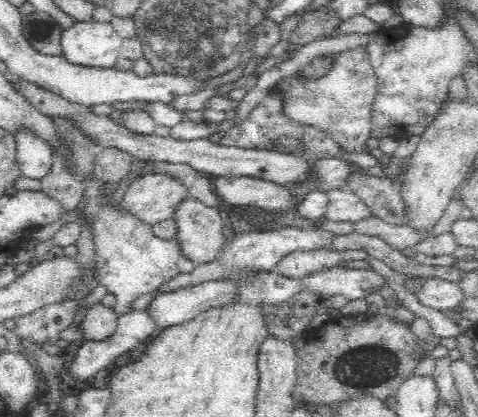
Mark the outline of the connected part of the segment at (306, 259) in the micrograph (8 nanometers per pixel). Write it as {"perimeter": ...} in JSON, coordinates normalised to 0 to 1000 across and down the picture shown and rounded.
{"perimeter":[[[755,597],[617,602],[586,624],[579,638],[565,643],[565,650],[605,671],[636,674],[655,659],[711,643],[713,628],[770,619],[772,612]]]}

